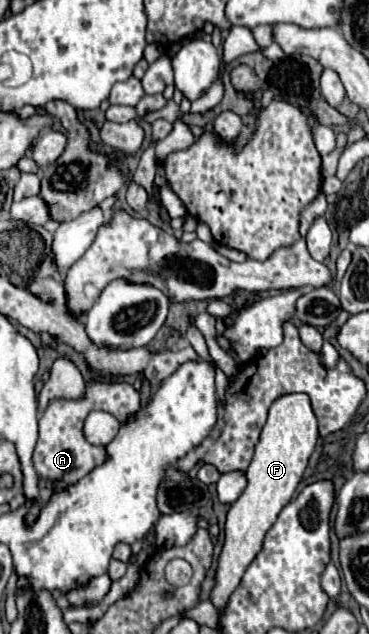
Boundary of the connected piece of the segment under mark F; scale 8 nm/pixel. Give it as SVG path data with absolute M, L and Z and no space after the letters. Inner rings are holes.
M303 392L283 394L279 396L269 410L269 418L263 426L259 442L255 446L255 454L251 466L247 468L247 488L239 496L235 504L231 504L225 522L225 544L219 556L219 568L215 574L217 586L213 590L213 604L221 612L227 604L231 592L239 586L245 568L253 562L257 552L261 550L263 538L267 530L275 524L283 506L293 498L295 488L301 482L301 476L307 468L309 456L315 450L319 438L317 418L311 408L311 400Z

